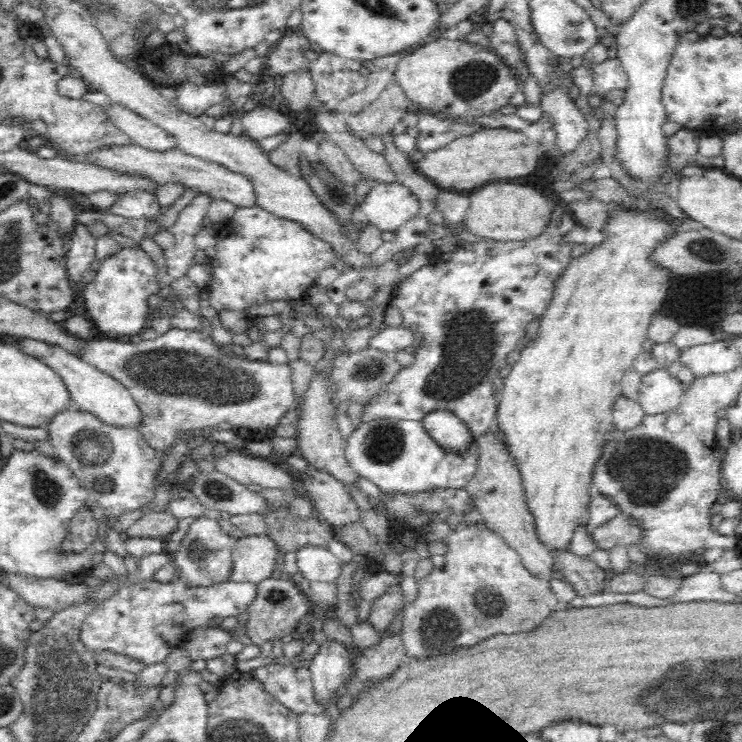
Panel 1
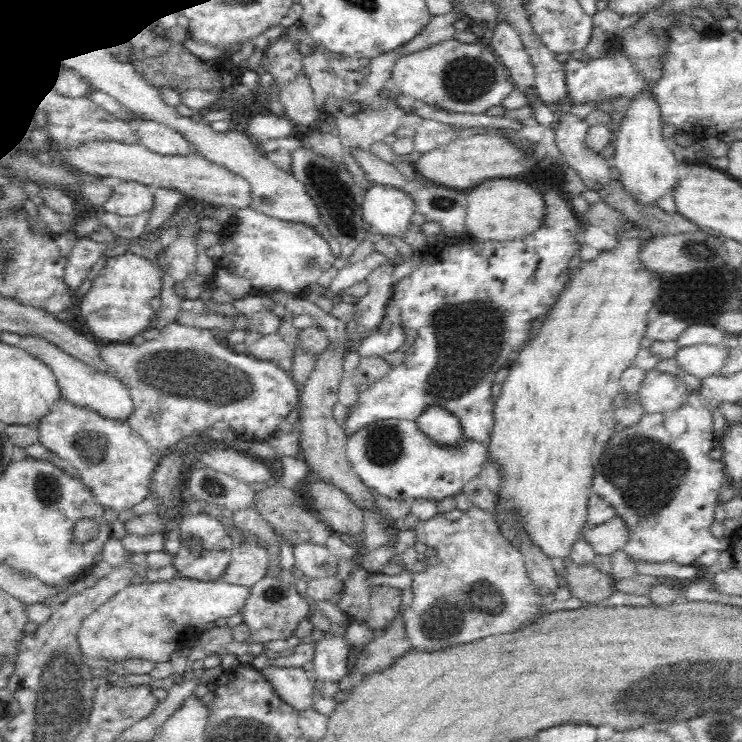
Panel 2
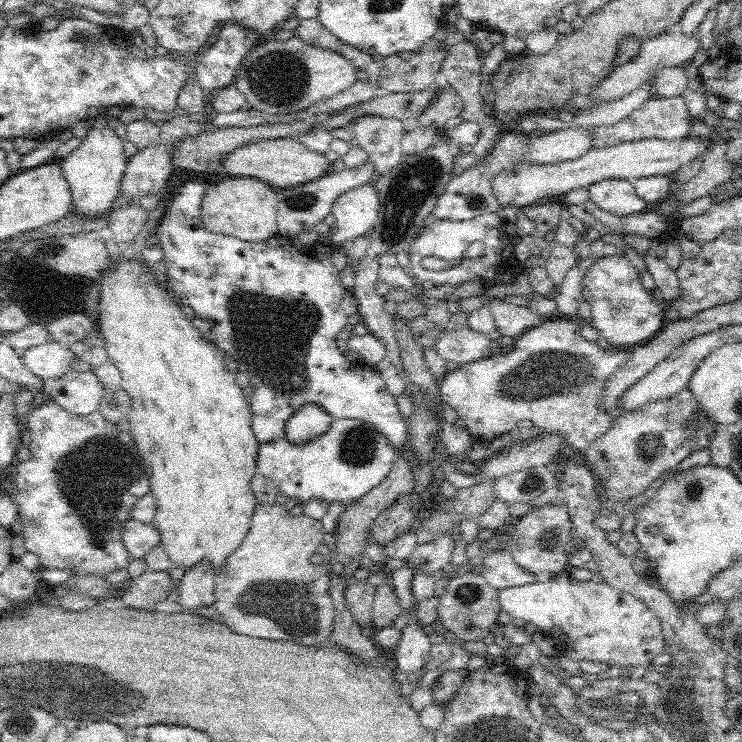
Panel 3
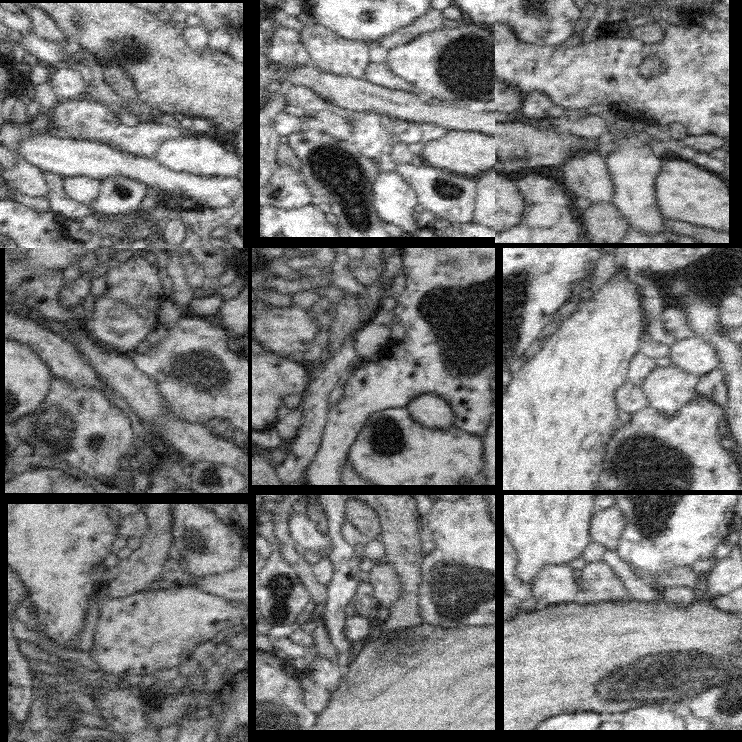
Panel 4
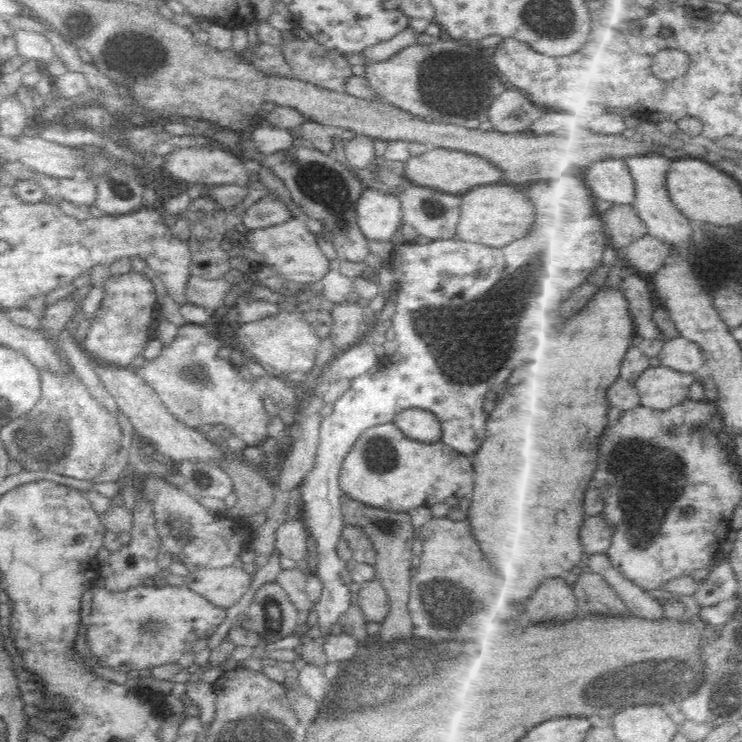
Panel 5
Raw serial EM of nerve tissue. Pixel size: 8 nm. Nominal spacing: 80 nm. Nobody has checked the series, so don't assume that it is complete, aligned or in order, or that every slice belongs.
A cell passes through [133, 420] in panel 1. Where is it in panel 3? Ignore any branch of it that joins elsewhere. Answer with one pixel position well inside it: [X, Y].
[666, 380]

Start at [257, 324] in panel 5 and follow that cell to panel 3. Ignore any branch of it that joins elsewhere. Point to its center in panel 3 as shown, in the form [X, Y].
[464, 346]

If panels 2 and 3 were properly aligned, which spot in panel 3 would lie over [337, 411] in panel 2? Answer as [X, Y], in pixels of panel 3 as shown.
[404, 411]

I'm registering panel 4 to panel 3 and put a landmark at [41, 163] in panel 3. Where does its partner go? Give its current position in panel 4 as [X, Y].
[686, 159]

